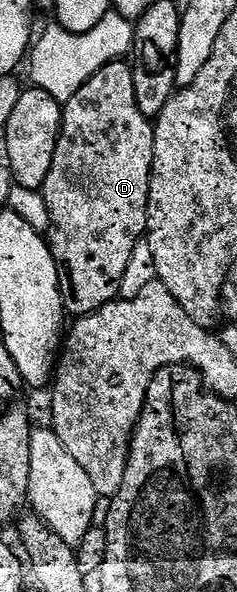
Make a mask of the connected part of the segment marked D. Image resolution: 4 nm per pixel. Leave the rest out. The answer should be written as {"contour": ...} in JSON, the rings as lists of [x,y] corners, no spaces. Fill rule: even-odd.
{"contour":[[[125,59],[108,62],[72,98],[65,104],[62,110],[62,129],[56,142],[56,154],[52,154],[52,170],[48,170],[48,178],[44,178],[44,186],[40,189],[44,202],[48,206],[48,218],[50,219],[50,231],[48,243],[50,252],[58,267],[58,285],[62,295],[62,307],[71,317],[81,318],[99,312],[106,304],[113,304],[119,299],[118,291],[120,282],[124,278],[124,270],[128,270],[128,262],[132,258],[132,250],[143,243],[146,235],[146,223],[148,222],[148,194],[150,193],[150,175],[152,174],[152,158],[154,157],[154,125],[151,117],[140,114],[140,106],[136,106],[136,82],[134,81],[134,69]]]}

